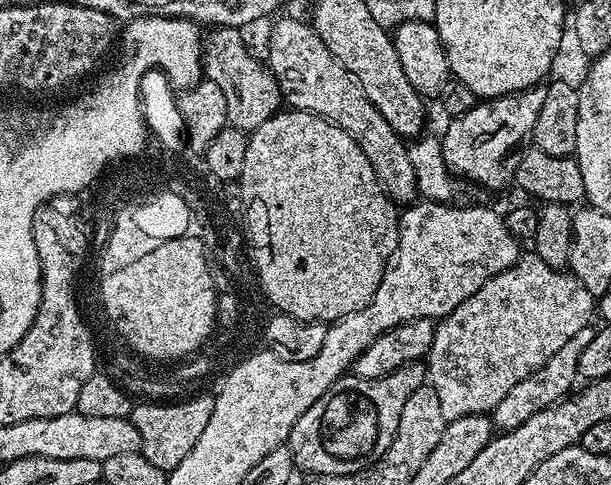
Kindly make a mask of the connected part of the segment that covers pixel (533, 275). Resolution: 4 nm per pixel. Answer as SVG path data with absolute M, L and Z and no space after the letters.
M529 252L518 258L515 265L507 268L503 272L496 274L494 278L489 278L487 284L483 284L483 288L479 288L479 292L475 292L463 304L459 304L459 308L455 308L446 318L437 322L437 331L435 332L435 340L431 344L427 355L427 363L429 362L429 370L427 369L428 385L435 388L435 396L439 396L439 404L443 407L443 416L446 423L459 420L460 417L471 416L472 414L488 415L496 408L503 396L507 396L507 392L515 387L521 380L526 380L527 376L537 373L538 368L547 360L551 360L551 356L555 356L555 352L559 352L559 348L563 348L563 344L567 344L567 340L571 340L571 336L575 336L575 332L579 332L579 328L590 325L595 318L595 295L587 292L587 288L583 288L583 284L571 272L564 269L556 270L551 268L551 264L544 262L537 253Z

